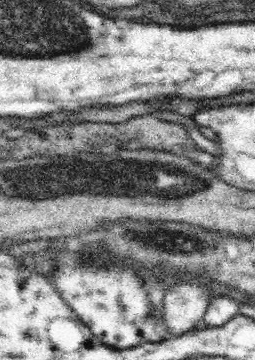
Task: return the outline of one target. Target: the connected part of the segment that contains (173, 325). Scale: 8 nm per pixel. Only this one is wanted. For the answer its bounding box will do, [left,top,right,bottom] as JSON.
[163,280,212,336]

